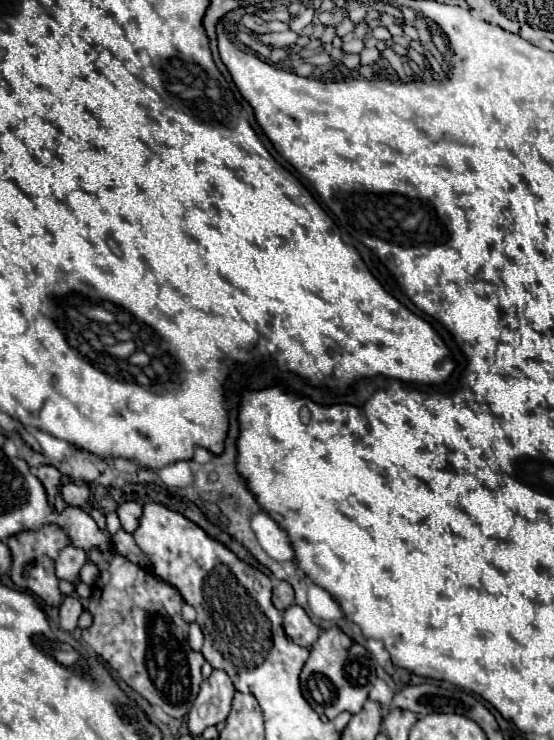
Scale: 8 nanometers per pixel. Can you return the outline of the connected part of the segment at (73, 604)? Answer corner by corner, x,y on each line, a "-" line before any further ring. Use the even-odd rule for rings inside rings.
65,597
59,609
59,627
63,631
73,631
77,627
77,619
83,611
83,605
77,597

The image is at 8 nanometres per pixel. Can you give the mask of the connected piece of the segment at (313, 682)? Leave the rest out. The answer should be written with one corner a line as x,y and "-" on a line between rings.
339,627
321,631
319,639
313,643
307,663
301,671
301,693
305,701
323,717
333,719
341,711
357,713
363,709
367,695
375,683
375,667
365,647
355,643

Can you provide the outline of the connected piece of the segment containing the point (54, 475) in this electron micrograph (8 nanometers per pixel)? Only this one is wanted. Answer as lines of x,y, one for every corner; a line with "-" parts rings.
39,467
39,469
35,469
35,475
43,483
43,487
47,491
47,499
53,505
55,497
59,495
59,489
61,489
61,473
55,467

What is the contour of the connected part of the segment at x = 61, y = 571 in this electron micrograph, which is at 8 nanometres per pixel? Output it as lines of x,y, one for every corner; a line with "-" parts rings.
67,545
57,561
55,561
55,571
57,571
57,577
59,579
65,579
65,581
75,581
81,567
87,563
87,553
75,545

